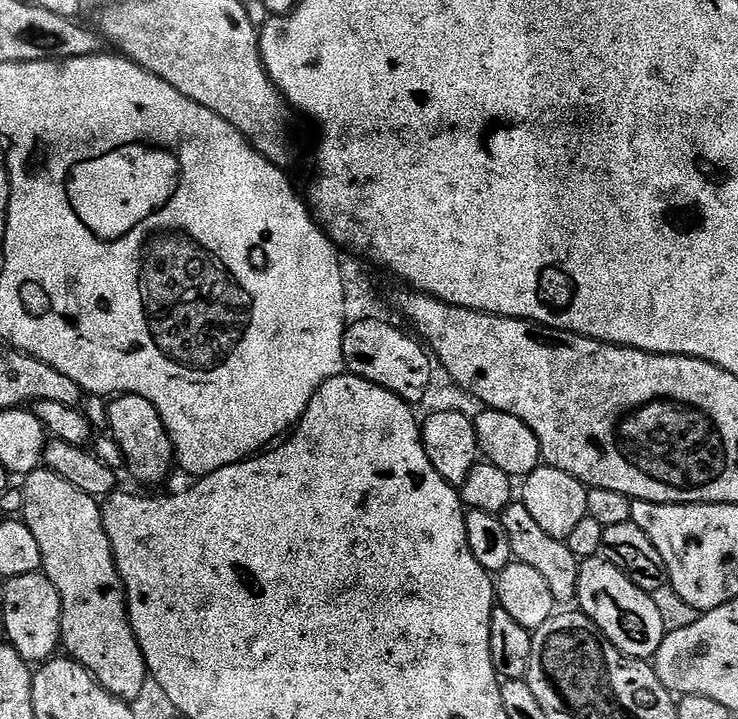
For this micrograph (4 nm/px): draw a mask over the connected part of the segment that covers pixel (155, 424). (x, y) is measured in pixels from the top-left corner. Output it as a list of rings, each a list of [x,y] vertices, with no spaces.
[[[126,394],[107,401],[108,429],[111,438],[116,440],[124,454],[127,471],[132,471],[136,480],[144,484],[160,484],[174,468],[174,453],[168,437],[166,426],[146,398],[138,398],[138,394]]]

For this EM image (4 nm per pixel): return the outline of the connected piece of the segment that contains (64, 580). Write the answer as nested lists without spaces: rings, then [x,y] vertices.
[[[46,466],[23,477],[22,489],[25,498],[22,521],[38,542],[41,569],[54,590],[58,590],[62,602],[60,643],[63,651],[68,651],[65,653],[77,660],[111,696],[125,702],[134,701],[142,692],[143,684],[150,680],[150,673],[128,621],[128,595],[124,593],[124,583],[116,569],[116,559],[104,529],[104,514],[97,497],[78,490],[78,486],[74,486],[74,482],[66,482],[66,478],[58,478],[58,474]]]

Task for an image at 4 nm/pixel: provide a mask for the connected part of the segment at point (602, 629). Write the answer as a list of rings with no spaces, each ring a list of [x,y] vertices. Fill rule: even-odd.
[[[629,522],[622,526],[610,526],[604,529],[599,555],[604,556],[604,560],[588,558],[580,565],[578,586],[576,587],[579,611],[592,619],[600,635],[605,640],[609,640],[619,652],[624,652],[628,656],[637,656],[639,660],[655,657],[666,633],[662,626],[662,618],[658,615],[658,606],[654,606],[649,594],[665,587],[666,584],[666,571],[662,562],[662,554],[658,554],[654,542],[650,542],[650,538],[646,538],[646,534],[637,524]]]

